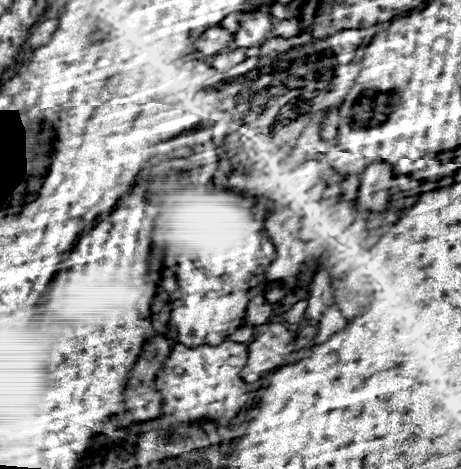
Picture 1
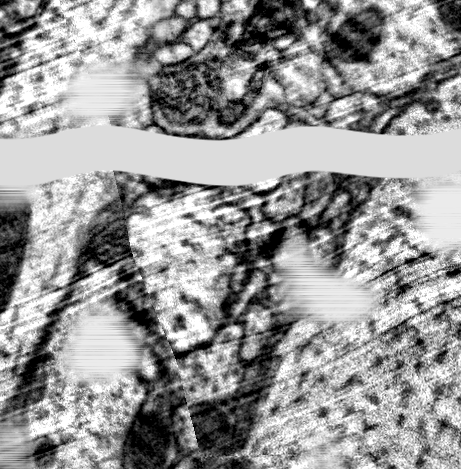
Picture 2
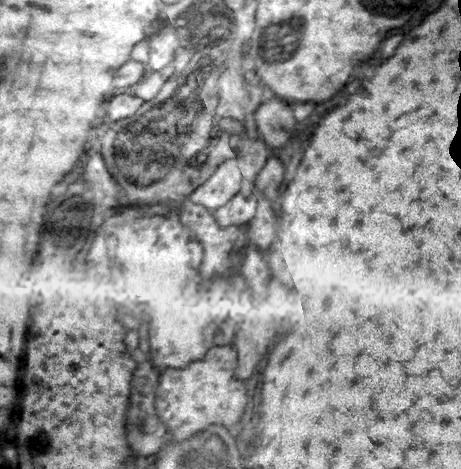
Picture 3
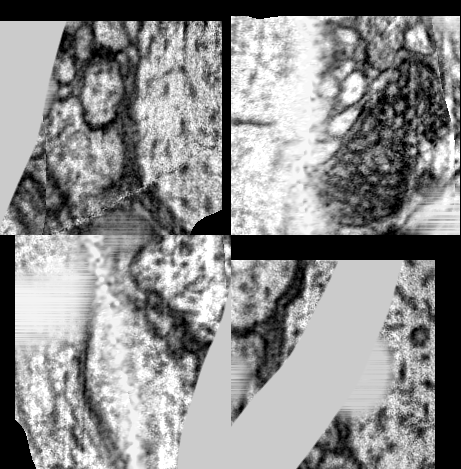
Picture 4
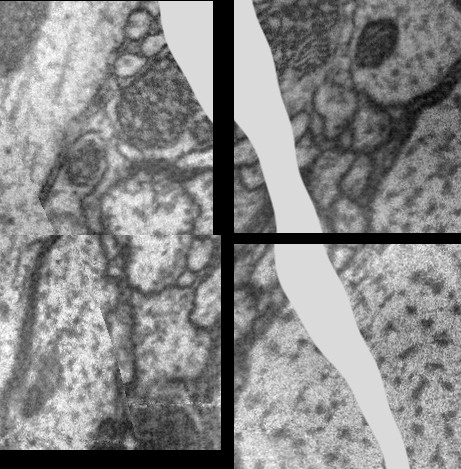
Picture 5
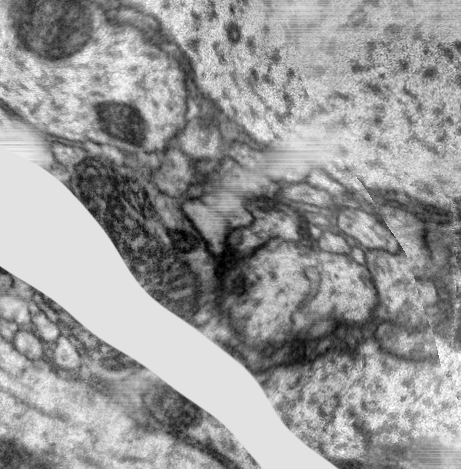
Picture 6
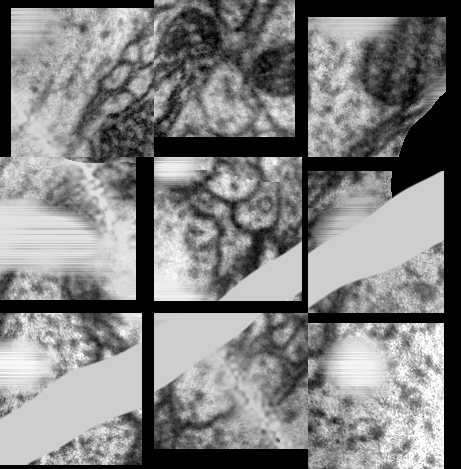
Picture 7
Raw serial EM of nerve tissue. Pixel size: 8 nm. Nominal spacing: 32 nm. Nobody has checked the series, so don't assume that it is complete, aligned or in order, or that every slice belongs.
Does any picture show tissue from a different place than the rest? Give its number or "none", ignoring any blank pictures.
none

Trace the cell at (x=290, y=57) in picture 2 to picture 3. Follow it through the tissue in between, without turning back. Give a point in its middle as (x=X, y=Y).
(x=237, y=101)

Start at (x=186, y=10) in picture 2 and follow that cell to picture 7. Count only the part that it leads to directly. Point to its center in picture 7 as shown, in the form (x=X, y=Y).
(x=132, y=54)

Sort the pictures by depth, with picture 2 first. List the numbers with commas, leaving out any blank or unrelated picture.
2, 7, 3, 1, 6, 5, 4

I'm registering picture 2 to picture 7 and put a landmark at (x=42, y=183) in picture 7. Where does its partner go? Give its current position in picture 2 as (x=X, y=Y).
(x=90, y=206)

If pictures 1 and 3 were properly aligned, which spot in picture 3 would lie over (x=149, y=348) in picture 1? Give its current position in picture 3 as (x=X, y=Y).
(x=139, y=382)

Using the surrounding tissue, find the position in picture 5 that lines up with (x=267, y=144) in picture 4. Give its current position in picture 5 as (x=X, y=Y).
(x=92, y=13)

